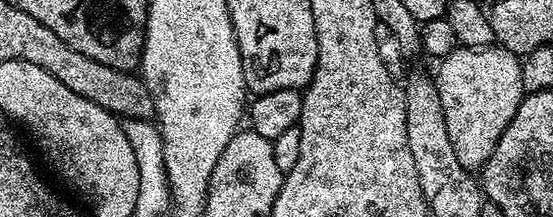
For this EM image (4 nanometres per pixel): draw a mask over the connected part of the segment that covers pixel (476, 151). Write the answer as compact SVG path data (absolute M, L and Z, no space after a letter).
M499 46L457 47L441 59L438 66L440 69L434 73L434 81L457 161L467 170L483 169L490 154L494 154L494 146L498 146L498 138L502 138L506 126L510 126L510 118L514 118L526 95L520 60L513 52Z

